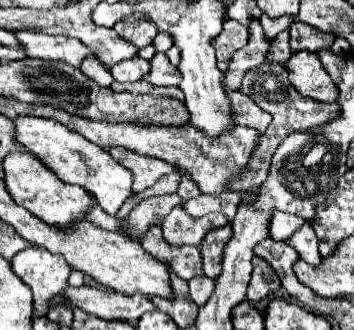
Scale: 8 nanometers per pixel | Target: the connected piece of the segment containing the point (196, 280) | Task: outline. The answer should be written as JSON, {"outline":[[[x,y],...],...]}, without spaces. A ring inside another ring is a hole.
{"outline":[[[206,275],[192,277],[192,281],[188,281],[188,285],[190,285],[190,297],[198,307],[202,307],[208,301],[208,297],[212,295],[212,289],[214,289],[214,281],[208,279]]]}

